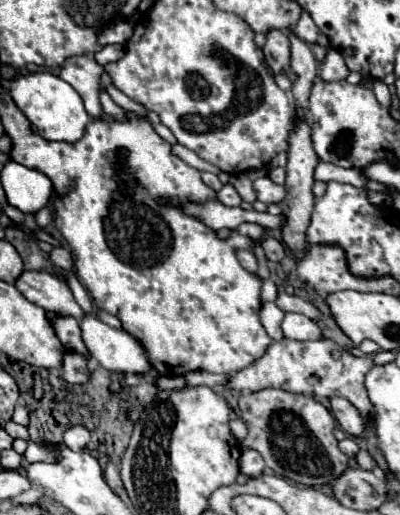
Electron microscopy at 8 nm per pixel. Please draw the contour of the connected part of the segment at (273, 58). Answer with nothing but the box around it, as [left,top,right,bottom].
[263,29,289,73]

